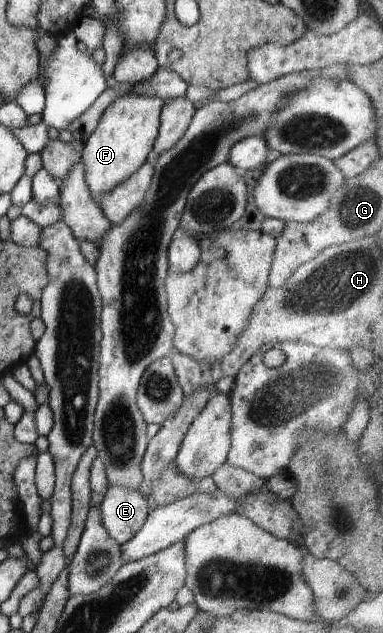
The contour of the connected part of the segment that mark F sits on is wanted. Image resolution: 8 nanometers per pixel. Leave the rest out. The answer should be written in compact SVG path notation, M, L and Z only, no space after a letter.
M123 95L111 103L89 139L82 149L85 181L93 201L99 204L99 199L113 191L119 183L127 181L145 161L153 149L160 126L160 113L163 101L147 95Z

